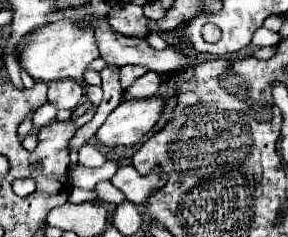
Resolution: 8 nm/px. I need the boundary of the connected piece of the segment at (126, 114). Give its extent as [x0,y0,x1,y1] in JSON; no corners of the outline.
[94,95,164,147]

